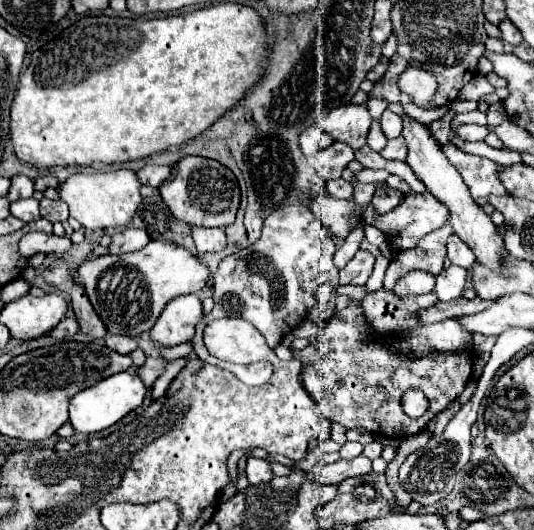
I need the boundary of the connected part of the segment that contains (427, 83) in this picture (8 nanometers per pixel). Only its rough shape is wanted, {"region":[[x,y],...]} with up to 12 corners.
{"region":[[407,66],[399,76],[401,92],[419,108],[431,106],[437,80],[431,72]]}

